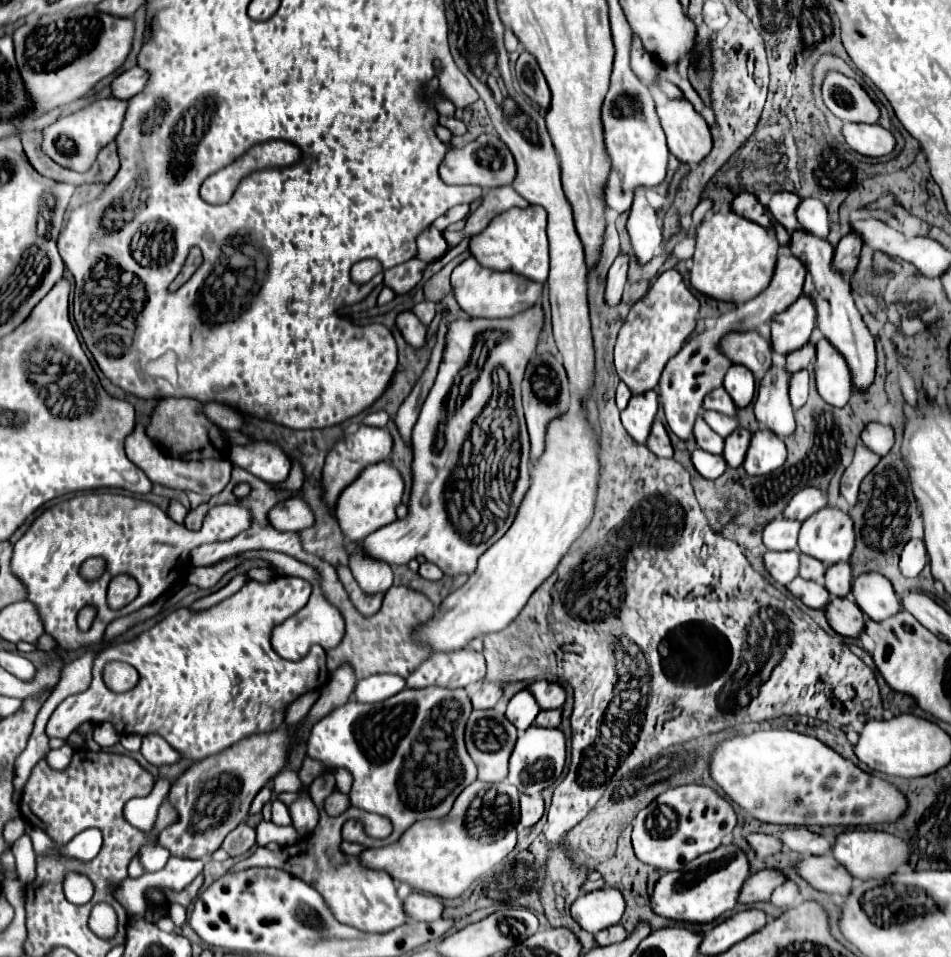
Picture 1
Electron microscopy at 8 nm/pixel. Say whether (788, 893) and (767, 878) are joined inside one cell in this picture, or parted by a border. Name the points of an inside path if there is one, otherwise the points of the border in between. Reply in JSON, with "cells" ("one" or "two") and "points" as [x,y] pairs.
{"cells":"two","points":[[769,902],[772,893],[778,887],[780,887],[780,885],[786,883],[787,880]]}

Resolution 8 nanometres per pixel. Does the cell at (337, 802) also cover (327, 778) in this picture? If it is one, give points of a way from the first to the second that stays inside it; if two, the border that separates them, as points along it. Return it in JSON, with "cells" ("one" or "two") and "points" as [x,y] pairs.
{"cells":"two","points":[[323,807],[324,803],[326,802],[326,799],[335,790]]}

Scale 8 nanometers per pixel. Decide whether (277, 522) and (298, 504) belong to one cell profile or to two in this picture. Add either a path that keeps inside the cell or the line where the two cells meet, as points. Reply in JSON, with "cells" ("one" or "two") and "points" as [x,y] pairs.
{"cells":"one","points":[[295,523]]}

